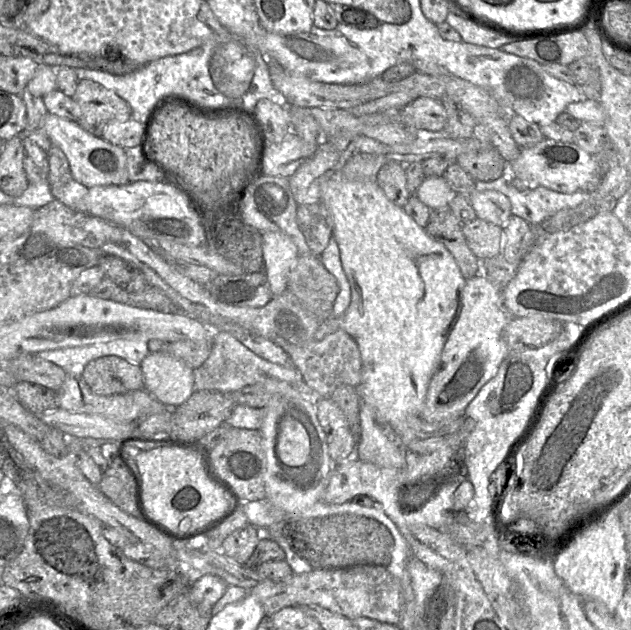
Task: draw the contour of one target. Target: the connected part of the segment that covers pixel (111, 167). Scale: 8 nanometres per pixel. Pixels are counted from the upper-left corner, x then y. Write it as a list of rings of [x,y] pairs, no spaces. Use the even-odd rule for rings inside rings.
[[[48,113],[44,118],[43,131],[52,144],[64,152],[72,177],[87,188],[100,185],[124,185],[130,182],[127,168],[128,152],[102,137],[98,138],[83,129],[77,122]]]

